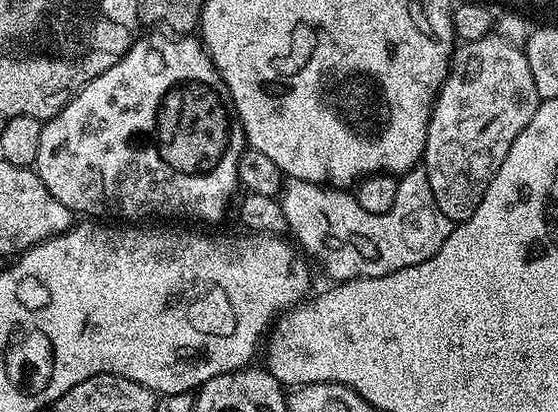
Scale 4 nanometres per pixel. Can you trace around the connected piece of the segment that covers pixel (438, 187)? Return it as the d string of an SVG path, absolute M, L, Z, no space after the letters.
M488 35L476 41L460 44L458 48L456 48L451 59L451 68L447 71L447 78L443 81L443 86L440 87L439 92L436 93L431 106L431 117L427 120L427 138L425 139L425 147L423 148L421 158L422 168L427 171L429 187L433 187L433 199L437 203L437 207L452 223L468 221L477 211L477 207L481 203L481 199L485 195L489 183L497 175L501 163L505 163L505 155L509 155L509 147L513 147L517 135L521 135L521 131L527 126L529 119L533 119L540 100L541 98L537 87L533 83L533 71L529 71L529 63L527 62L527 55L524 50L510 46L505 39L498 35Z

